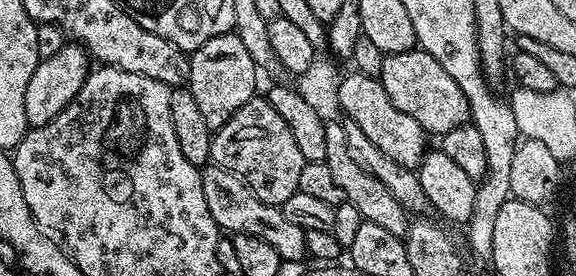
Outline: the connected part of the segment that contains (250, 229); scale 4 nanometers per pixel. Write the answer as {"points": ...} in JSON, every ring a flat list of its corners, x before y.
{"points":[[209,163,201,171,202,194,206,198,206,207,210,209,210,218,225,233,250,234,254,238,262,238,262,242,270,242,274,250,278,250,281,260,305,259,308,247,306,246,305,232,294,222,286,218,286,214,280,212,279,207,267,204,258,199,233,172,227,172,225,168,219,168,217,164]]}

